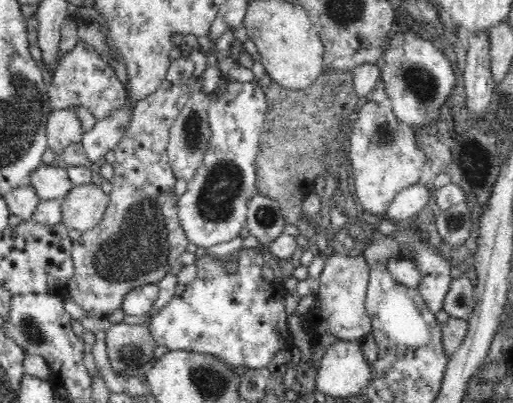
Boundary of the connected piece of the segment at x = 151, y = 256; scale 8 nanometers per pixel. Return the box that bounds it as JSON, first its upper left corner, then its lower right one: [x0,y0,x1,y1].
[66,81,192,317]

